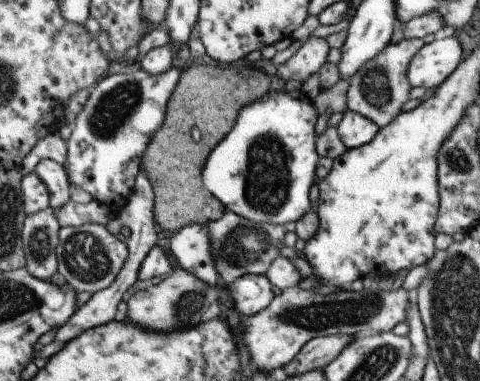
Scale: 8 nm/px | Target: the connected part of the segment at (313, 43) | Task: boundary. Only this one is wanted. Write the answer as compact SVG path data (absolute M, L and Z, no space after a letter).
M308 36L285 63L276 67L276 75L283 81L294 78L301 82L319 71L322 64L327 61L329 48L324 38Z

